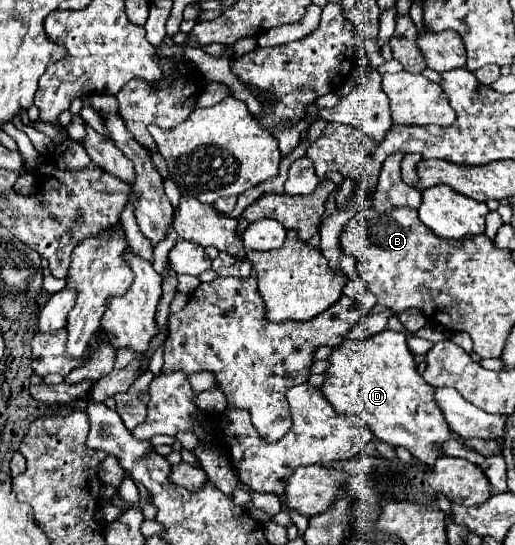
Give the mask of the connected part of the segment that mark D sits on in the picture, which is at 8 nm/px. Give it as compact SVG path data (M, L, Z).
M383 330L365 342L361 340L345 340L343 344L335 346L329 360L329 368L325 370L325 382L321 386L321 392L329 400L329 404L339 414L355 414L365 420L365 424L371 428L371 432L377 436L377 440L387 442L391 446L403 446L407 448L419 462L433 464L435 458L441 456L437 450L437 444L451 438L449 426L443 418L441 408L433 400L433 386L423 380L423 376L417 372L413 354L409 352L405 344L405 334L395 330Z

